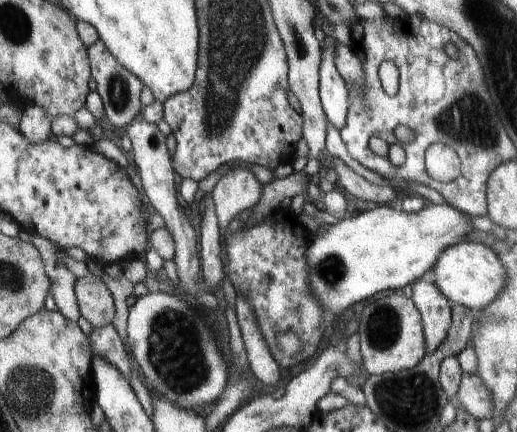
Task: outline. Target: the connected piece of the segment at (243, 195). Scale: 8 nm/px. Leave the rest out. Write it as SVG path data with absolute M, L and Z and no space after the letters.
M239 162L216 183L211 198L215 204L218 226L224 230L235 216L259 204L263 184L248 168L249 164Z

